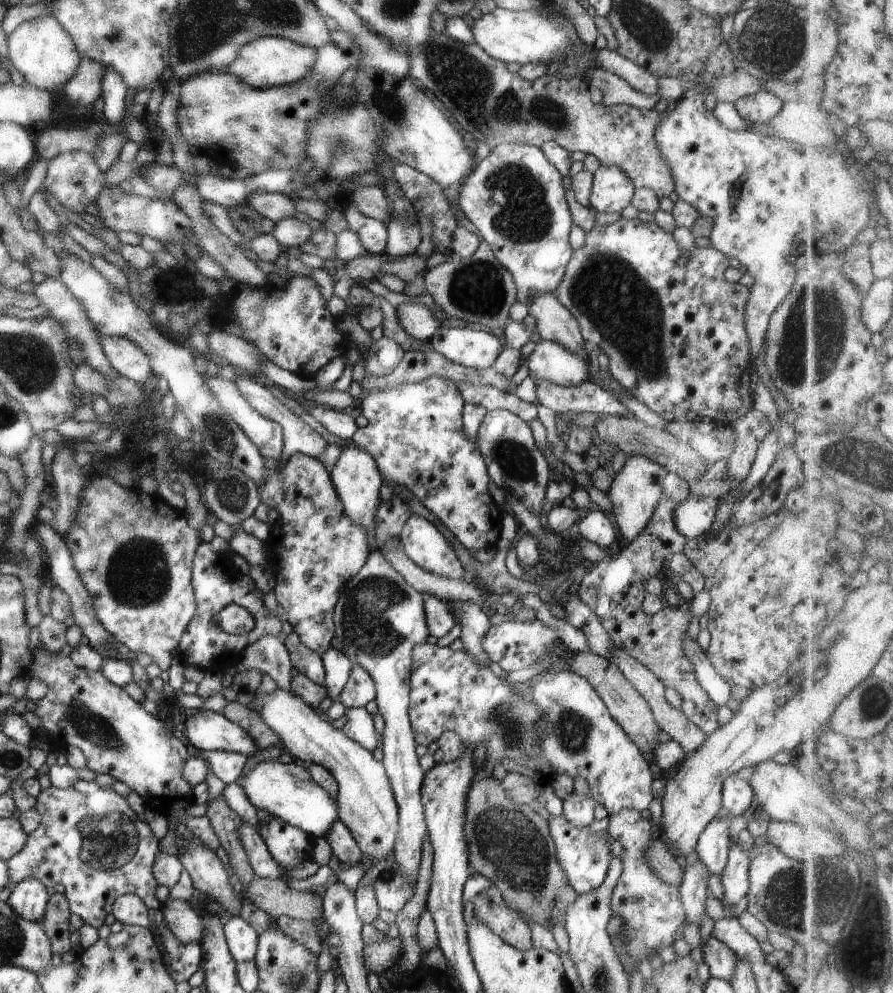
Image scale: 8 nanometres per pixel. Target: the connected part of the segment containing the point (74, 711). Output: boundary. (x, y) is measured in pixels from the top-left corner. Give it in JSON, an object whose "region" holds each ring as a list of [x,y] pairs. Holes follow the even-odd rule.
{"region":[[[42,647],[37,648],[34,656],[30,677],[42,679],[49,686],[46,696],[37,702],[38,707],[35,713],[38,715],[40,727],[36,730],[46,733],[54,744],[80,748],[87,760],[86,768],[97,775],[110,775],[116,781],[124,782],[136,794],[158,794],[158,796],[154,796],[154,804],[158,804],[164,798],[166,800],[170,798],[167,821],[172,820],[172,818],[178,820],[175,829],[175,841],[179,852],[177,856],[185,852],[189,838],[198,839],[212,852],[215,852],[220,843],[208,817],[206,815],[203,817],[184,815],[186,808],[188,808],[186,796],[193,790],[193,787],[183,777],[183,766],[194,753],[191,748],[186,747],[186,744],[174,737],[172,730],[164,721],[148,713],[122,687],[112,684],[101,672],[84,670],[76,666],[69,656],[58,656]],[[178,790],[186,790],[184,798],[176,798]]]}

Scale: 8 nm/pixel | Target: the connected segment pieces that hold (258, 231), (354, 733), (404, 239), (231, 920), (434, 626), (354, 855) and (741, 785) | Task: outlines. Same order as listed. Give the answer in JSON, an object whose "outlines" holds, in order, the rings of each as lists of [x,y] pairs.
{"outlines":[[[[236,205],[227,209],[234,228],[249,241],[256,235],[271,235],[275,222],[260,216],[250,205]]],[[[354,707],[345,710],[346,723],[341,729],[350,740],[357,742],[370,752],[378,746],[374,718],[364,707]]],[[[394,217],[387,222],[387,247],[385,252],[401,257],[417,252],[421,230],[416,221]]],[[[228,916],[223,923],[223,933],[236,962],[249,961],[255,957],[259,934],[243,917]]],[[[423,594],[422,596],[429,634],[436,636],[436,638],[448,634],[457,624],[457,618],[453,615],[449,604],[431,594]]],[[[334,821],[330,830],[327,830],[325,839],[328,841],[333,854],[340,859],[340,865],[343,867],[348,868],[365,860],[363,852],[342,821]]],[[[732,774],[723,784],[721,808],[733,817],[740,816],[750,808],[752,796],[754,795],[753,788],[748,781]]]]}

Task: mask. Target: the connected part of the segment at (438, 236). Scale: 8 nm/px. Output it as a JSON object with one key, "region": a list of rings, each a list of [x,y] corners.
{"region":[[[395,164],[393,174],[405,195],[413,202],[414,208],[422,209],[430,218],[434,250],[445,253],[446,258],[451,258],[451,242],[458,226],[450,210],[450,202],[442,191],[443,186],[408,165]]]}

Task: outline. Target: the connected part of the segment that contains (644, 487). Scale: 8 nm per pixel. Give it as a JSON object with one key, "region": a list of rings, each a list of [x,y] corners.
{"region":[[[642,453],[629,454],[622,469],[615,474],[606,494],[614,506],[618,528],[626,543],[637,539],[647,529],[648,523],[653,524],[655,508],[661,497],[662,481],[666,476],[668,472],[665,468]]]}

